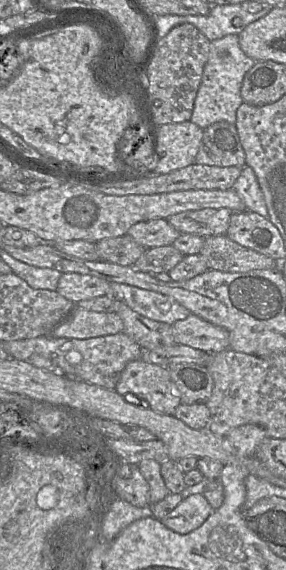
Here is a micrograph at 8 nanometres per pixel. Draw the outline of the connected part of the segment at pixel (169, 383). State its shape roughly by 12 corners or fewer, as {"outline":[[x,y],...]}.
{"outline":[[130,361],[115,391],[160,414],[181,404],[168,368]]}

